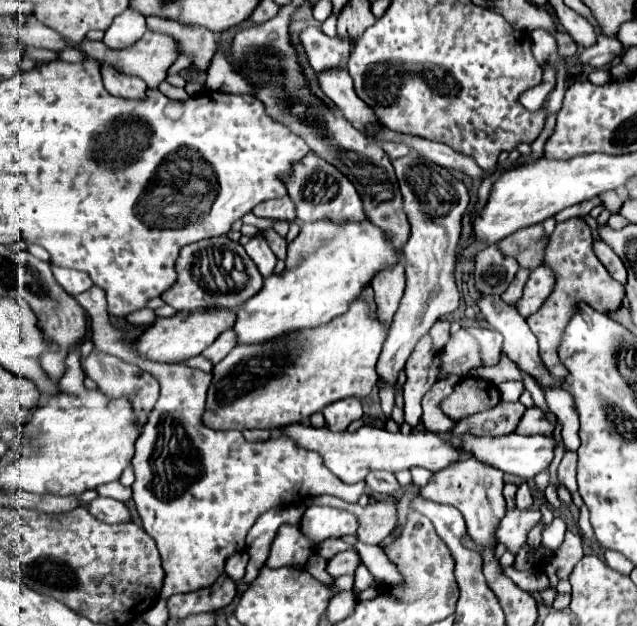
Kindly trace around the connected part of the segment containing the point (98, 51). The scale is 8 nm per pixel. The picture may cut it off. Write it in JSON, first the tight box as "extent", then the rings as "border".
{"extent":[79,30,179,90],"border":[[[147,30],[143,34],[143,38],[139,42],[135,42],[133,46],[129,48],[123,48],[123,50],[113,50],[109,46],[105,46],[103,42],[91,42],[91,40],[83,40],[79,44],[79,50],[83,50],[87,56],[95,58],[97,62],[101,64],[109,64],[113,70],[121,72],[121,74],[129,74],[129,76],[139,76],[141,80],[147,82],[147,88],[149,90],[157,90],[159,84],[165,80],[167,76],[167,68],[177,60],[179,56],[179,50],[177,50],[177,44],[171,36],[165,36],[165,34],[157,34],[157,32],[151,32]]]}

